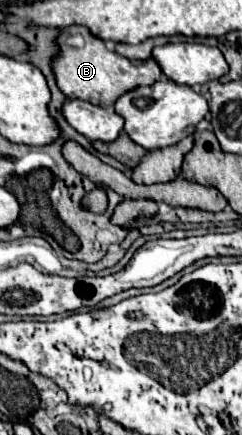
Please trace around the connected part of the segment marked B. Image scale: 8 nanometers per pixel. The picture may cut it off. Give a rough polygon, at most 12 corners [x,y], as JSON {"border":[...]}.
{"border":[[85,30],[81,48],[51,58],[67,98],[111,106],[161,76],[153,58],[127,60]]}

